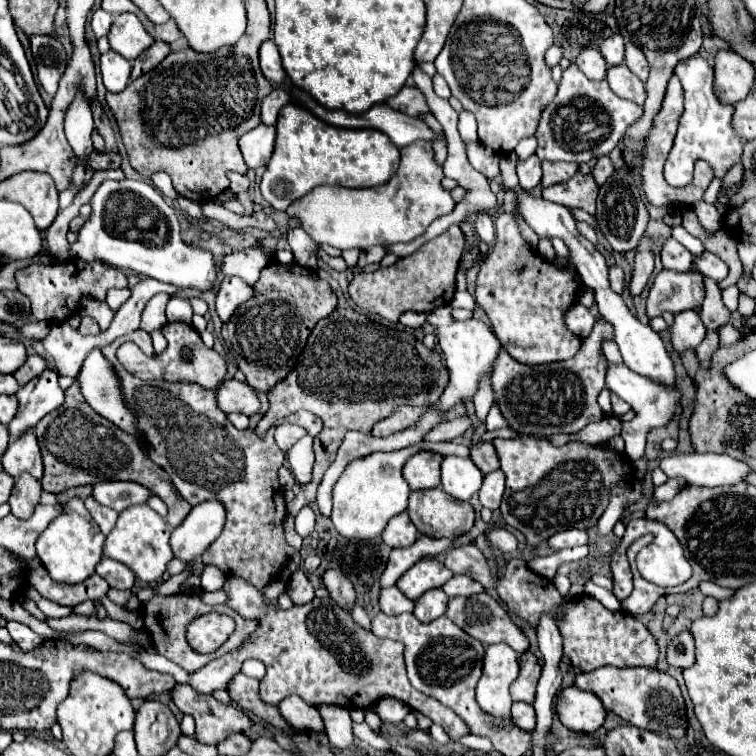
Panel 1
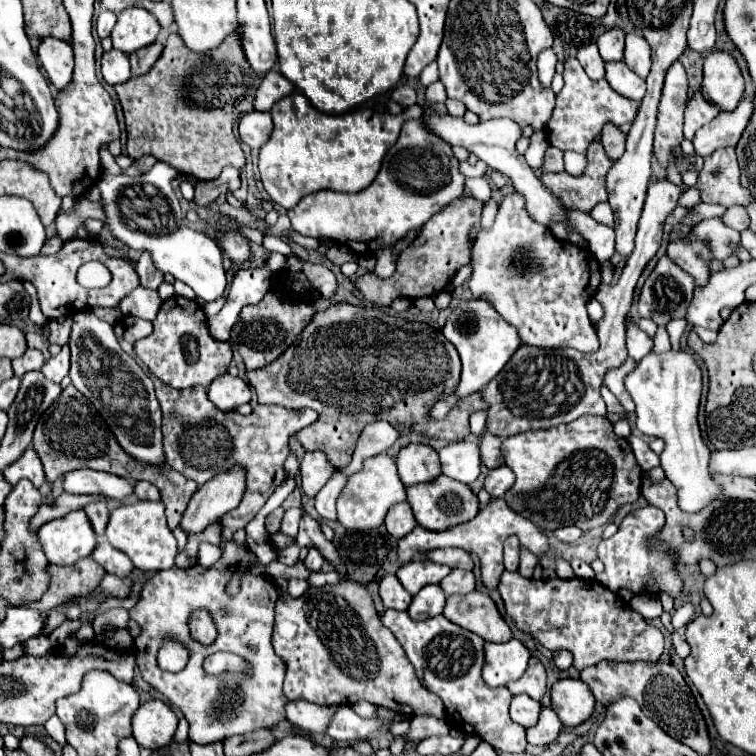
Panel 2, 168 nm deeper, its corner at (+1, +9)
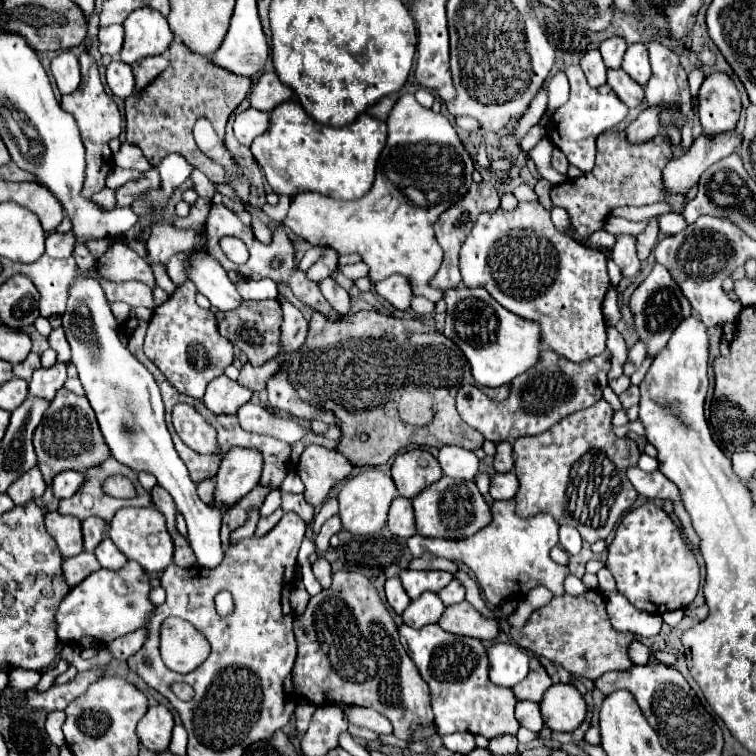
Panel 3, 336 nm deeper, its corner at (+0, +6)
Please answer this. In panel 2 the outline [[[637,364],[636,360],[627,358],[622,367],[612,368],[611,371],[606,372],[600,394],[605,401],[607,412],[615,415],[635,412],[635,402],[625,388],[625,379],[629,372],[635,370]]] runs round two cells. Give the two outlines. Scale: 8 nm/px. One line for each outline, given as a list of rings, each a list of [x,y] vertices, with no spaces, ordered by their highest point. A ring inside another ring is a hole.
[[[627,358],[625,364],[622,364],[622,367],[612,368],[611,371],[606,372],[604,377],[604,385],[608,387],[609,392],[617,397],[621,406],[629,413],[634,413],[636,406],[631,395],[629,395],[625,388],[625,379],[629,372],[635,370],[637,364],[638,362],[636,360]]]
[[[602,384],[600,388],[601,398],[604,399],[606,404],[606,410],[609,413],[614,413],[615,415],[625,415],[626,410],[621,403],[619,403],[617,397],[613,393],[609,392],[608,387]]]

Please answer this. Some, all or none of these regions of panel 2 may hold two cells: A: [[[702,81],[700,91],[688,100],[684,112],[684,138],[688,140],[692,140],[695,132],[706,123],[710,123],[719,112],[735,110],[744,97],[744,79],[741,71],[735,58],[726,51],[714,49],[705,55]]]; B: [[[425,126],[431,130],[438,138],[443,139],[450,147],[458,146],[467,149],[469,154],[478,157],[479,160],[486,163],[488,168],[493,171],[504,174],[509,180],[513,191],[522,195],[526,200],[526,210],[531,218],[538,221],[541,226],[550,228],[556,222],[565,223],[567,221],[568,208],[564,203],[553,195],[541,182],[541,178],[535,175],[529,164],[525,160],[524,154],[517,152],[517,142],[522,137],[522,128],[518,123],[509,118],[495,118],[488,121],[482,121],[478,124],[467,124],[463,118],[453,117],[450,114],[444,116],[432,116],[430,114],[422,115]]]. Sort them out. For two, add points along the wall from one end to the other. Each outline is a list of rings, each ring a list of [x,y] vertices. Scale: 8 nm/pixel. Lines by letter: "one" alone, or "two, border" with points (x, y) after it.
A: two, border (700, 91), (709, 101), (720, 111)
B: one

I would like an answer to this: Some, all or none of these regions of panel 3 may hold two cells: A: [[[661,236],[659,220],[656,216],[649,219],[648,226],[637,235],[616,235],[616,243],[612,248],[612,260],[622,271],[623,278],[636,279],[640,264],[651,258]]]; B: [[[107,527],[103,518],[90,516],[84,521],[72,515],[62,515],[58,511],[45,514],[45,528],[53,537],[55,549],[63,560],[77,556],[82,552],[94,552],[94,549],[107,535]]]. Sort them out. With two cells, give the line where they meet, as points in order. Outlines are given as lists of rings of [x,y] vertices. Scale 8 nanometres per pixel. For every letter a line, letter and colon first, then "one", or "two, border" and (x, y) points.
A: two, border (635, 235), (636, 255), (642, 262)
B: two, border (82, 521), (81, 533), (84, 550)

